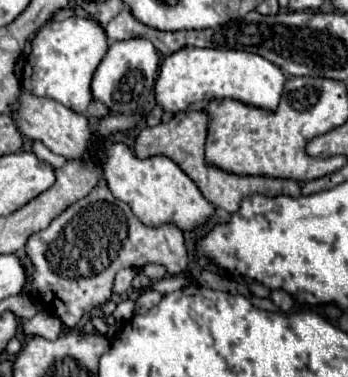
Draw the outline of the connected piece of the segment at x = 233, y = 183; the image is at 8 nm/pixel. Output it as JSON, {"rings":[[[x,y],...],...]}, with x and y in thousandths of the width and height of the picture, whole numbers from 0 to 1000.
{"rings":[[[555,292],[555,297],[509,297],[486,324],[463,324],[445,340],[411,340],[388,371],[388,414],[394,419],[434,419],[434,414],[480,414],[491,419],[578,504],[578,515],[624,552],[652,557],[658,568],[675,568],[693,546],[693,531],[721,520],[721,515],[761,515],[761,520],[836,520],[853,525],[865,520],[859,488],[842,477],[802,477],[802,472],[750,472],[750,467],[681,467],[641,456],[629,446],[595,440],[583,393],[589,393],[589,361],[595,361],[595,302],[583,292]]]}

